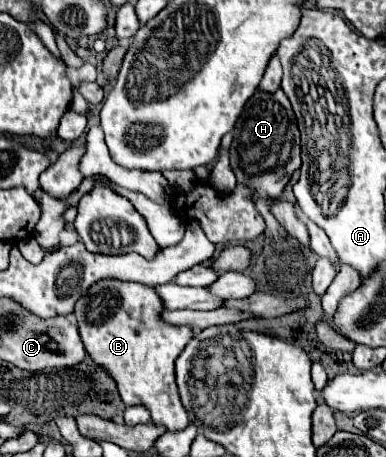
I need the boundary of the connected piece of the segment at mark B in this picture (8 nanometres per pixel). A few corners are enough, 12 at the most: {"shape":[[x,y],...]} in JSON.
{"shape":[[93,284],[75,304],[85,350],[127,406],[189,426],[173,364],[193,338],[153,288]]}

